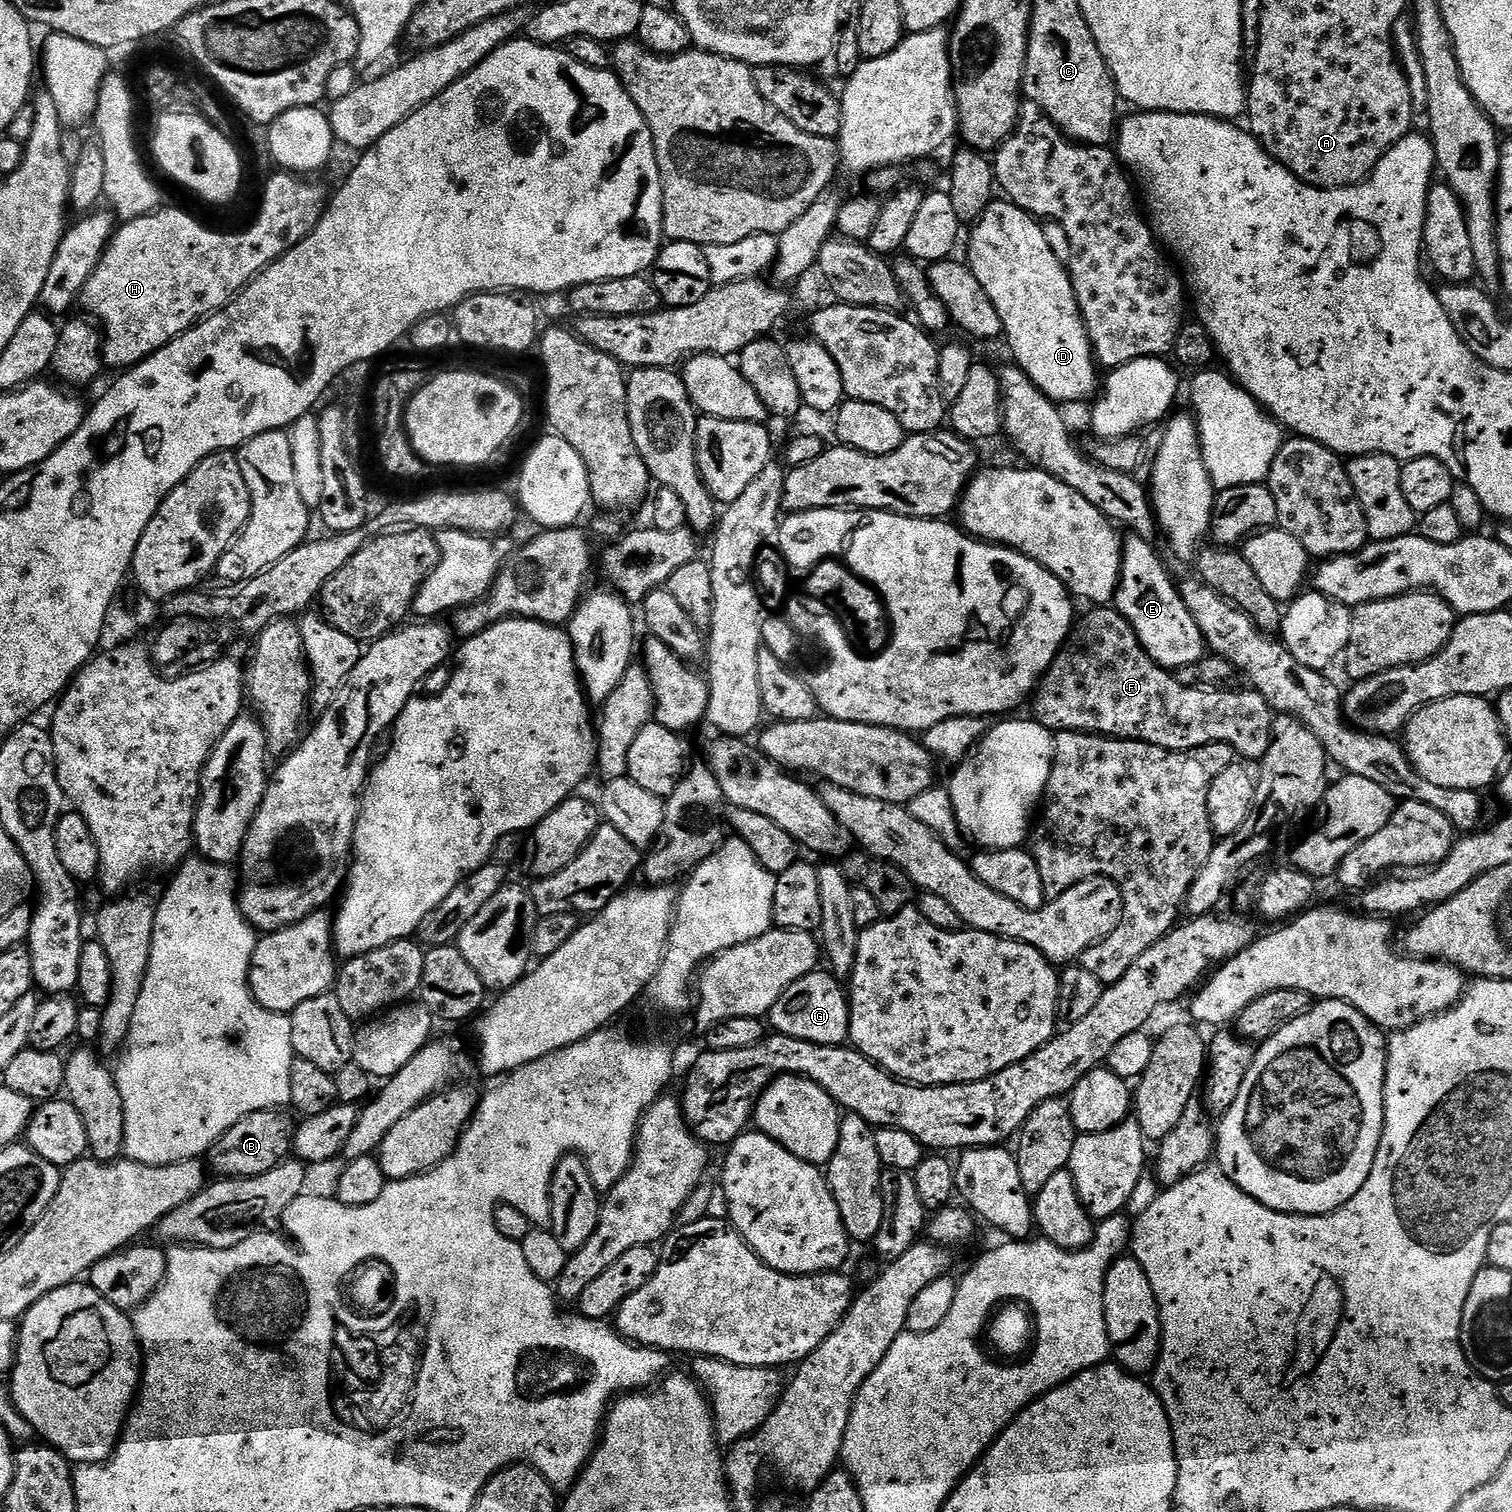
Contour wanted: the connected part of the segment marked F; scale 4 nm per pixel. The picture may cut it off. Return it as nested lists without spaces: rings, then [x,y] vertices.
[[[1092,606],[1084,617],[1075,621],[1064,647],[1052,659],[1031,697],[1031,715],[1043,728],[1057,732],[1086,732],[1110,736],[1117,740],[1141,740],[1166,752],[1189,752],[1207,744],[1227,744],[1237,757],[1259,761],[1272,741],[1272,707],[1255,690],[1209,690],[1184,688],[1169,669],[1161,668],[1146,654],[1136,631],[1121,612],[1112,606]]]

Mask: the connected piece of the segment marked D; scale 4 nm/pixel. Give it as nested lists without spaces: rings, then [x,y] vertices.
[[[1004,198],[993,199],[988,208],[980,216],[980,219],[971,225],[972,233],[968,236],[968,260],[966,259],[966,267],[972,273],[972,279],[980,285],[980,289],[990,298],[990,302],[994,306],[994,310],[1000,319],[1000,326],[1003,335],[1008,335],[1008,348],[1012,351],[1015,367],[1021,372],[1027,374],[1028,378],[1034,382],[1034,386],[1038,386],[1038,390],[1042,390],[1042,394],[1046,394],[1048,399],[1053,402],[1059,402],[1061,405],[1068,404],[1071,400],[1084,400],[1095,397],[1098,392],[1098,380],[1096,384],[1096,372],[1094,367],[1094,357],[1092,354],[1092,343],[1088,340],[1088,331],[1084,328],[1084,321],[1080,318],[1080,307],[1076,305],[1076,295],[1072,289],[1072,277],[1069,276],[1067,267],[1058,257],[1052,253],[1052,248],[1048,245],[1048,240],[1044,237],[1044,232],[1039,228],[1037,221],[1029,212],[1019,208],[1017,204],[1009,202]]]

